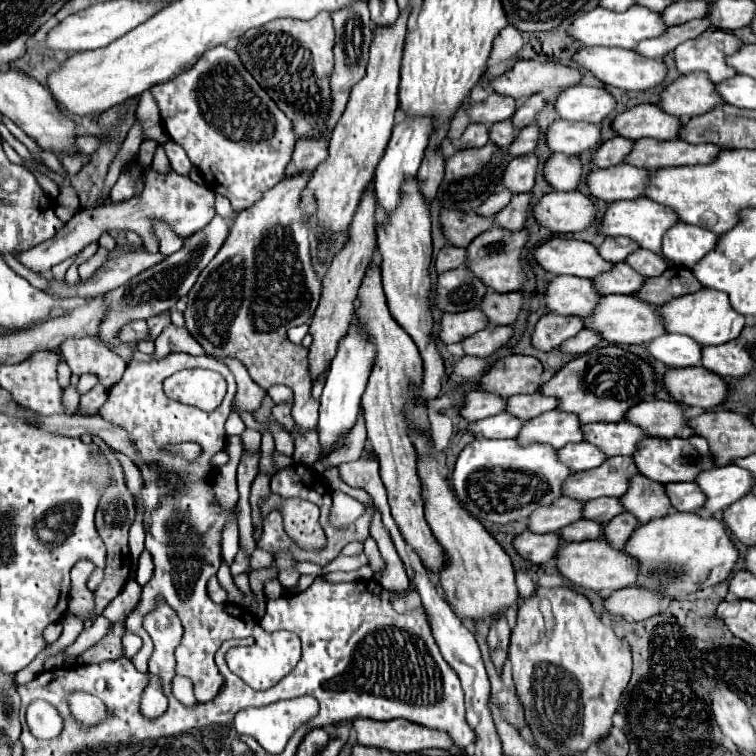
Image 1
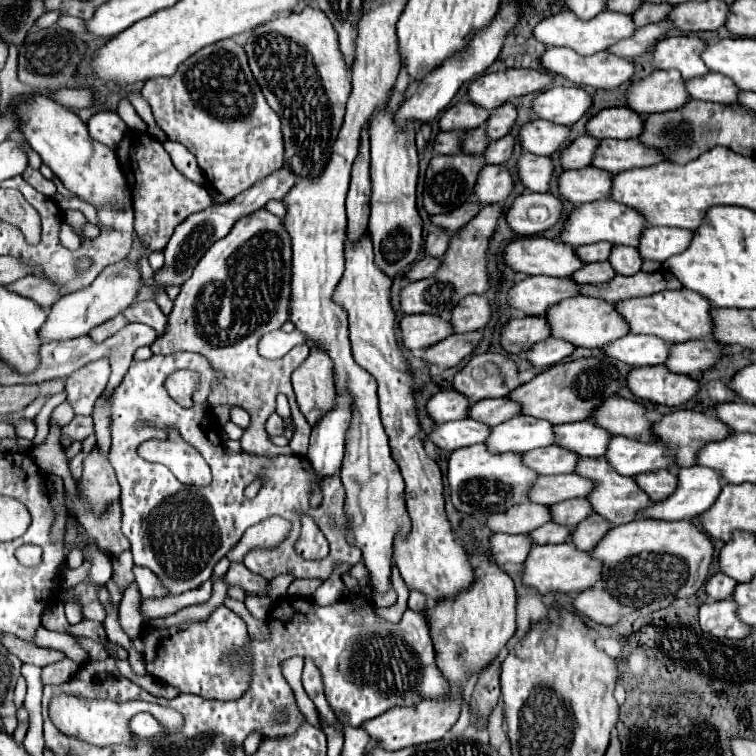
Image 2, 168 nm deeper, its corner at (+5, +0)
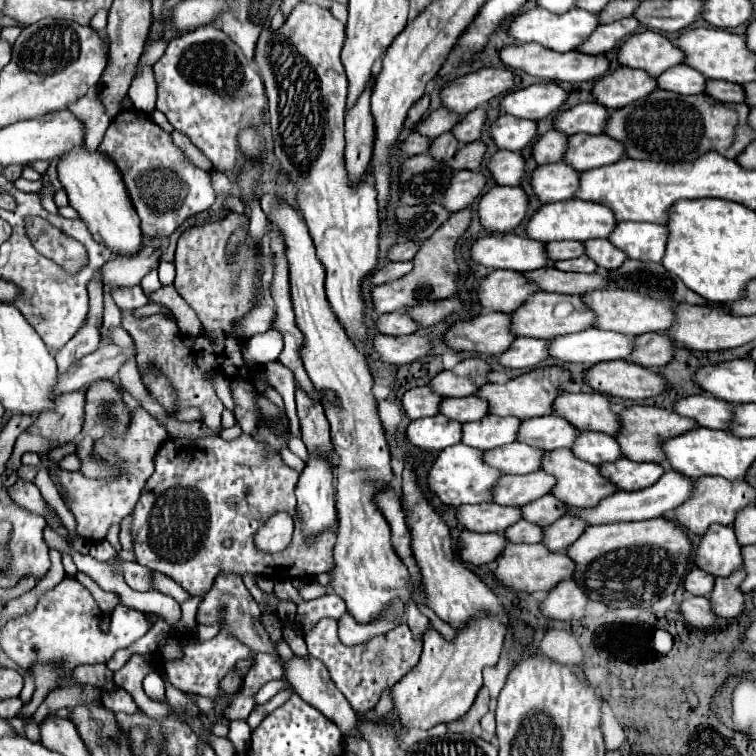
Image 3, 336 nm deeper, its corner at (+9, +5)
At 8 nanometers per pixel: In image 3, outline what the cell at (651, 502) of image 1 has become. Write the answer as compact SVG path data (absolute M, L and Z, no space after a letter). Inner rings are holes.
M568 448L546 452L540 468L556 478L550 494L570 506L594 506L594 502L600 502L606 494L616 492L616 488L598 474L594 464L578 462Z

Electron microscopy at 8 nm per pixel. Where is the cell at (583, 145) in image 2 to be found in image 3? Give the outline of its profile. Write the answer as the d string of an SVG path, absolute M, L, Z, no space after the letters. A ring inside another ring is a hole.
M548 130L532 144L532 158L536 160L536 164L560 162L566 152L566 142L568 142L566 134L558 130Z

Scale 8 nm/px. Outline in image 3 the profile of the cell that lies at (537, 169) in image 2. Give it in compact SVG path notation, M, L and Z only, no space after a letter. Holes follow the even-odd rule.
M498 150L488 160L486 168L498 186L518 186L524 178L524 158L520 152Z

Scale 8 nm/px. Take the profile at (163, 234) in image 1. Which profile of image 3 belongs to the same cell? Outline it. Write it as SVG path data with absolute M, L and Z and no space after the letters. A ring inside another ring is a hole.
M154 270L154 272L150 272L148 276L144 276L144 280L140 282L140 286L142 286L142 290L146 292L146 296L150 296L152 292L156 292L162 284L160 284L160 280L158 280L158 272Z

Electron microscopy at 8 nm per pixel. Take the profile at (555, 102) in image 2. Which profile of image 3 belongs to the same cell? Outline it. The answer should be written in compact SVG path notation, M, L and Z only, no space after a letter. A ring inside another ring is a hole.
M556 82L534 84L502 96L500 112L516 118L540 120L544 116L552 116L554 112L558 112L564 100L566 92Z

